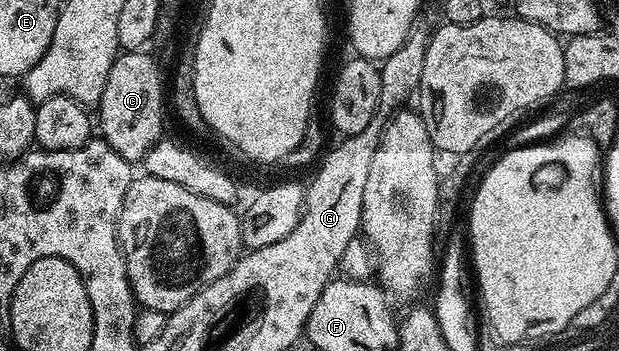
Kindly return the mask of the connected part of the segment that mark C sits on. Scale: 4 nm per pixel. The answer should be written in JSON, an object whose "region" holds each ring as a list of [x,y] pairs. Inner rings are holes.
{"region":[[[145,50],[122,51],[108,69],[108,81],[104,81],[104,93],[96,104],[96,127],[124,161],[141,164],[142,158],[163,138],[162,131],[162,71]]]}

